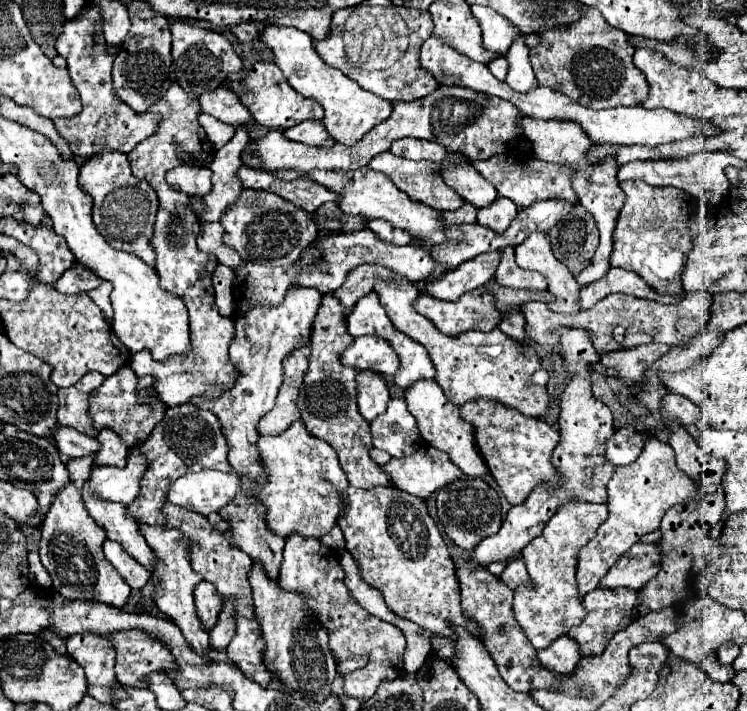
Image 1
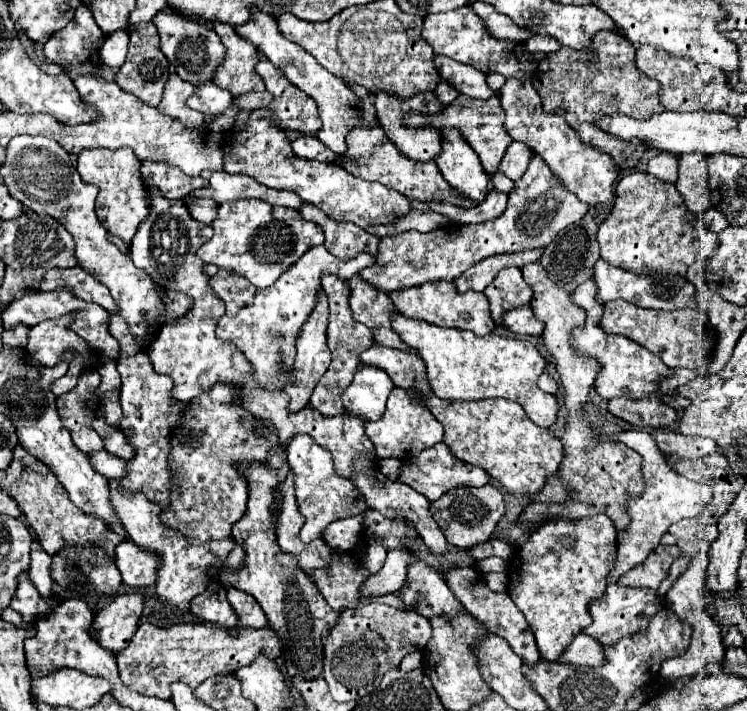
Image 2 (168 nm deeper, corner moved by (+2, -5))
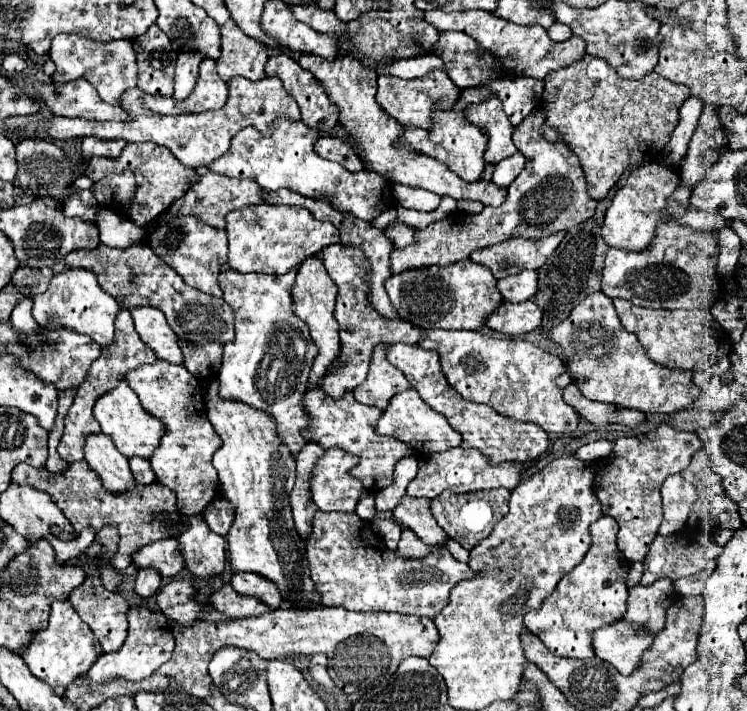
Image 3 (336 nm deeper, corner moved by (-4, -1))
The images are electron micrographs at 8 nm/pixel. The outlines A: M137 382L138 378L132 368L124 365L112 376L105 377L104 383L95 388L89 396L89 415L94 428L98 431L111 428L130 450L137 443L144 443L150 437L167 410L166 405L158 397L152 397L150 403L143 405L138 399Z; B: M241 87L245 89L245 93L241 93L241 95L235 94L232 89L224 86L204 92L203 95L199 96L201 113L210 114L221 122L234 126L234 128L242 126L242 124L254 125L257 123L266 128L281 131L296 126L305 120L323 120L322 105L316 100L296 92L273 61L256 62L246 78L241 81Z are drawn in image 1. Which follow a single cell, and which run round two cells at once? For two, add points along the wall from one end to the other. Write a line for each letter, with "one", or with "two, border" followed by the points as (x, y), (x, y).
A: one
B: two, border (239, 95), (239, 101), (251, 113), (255, 122)

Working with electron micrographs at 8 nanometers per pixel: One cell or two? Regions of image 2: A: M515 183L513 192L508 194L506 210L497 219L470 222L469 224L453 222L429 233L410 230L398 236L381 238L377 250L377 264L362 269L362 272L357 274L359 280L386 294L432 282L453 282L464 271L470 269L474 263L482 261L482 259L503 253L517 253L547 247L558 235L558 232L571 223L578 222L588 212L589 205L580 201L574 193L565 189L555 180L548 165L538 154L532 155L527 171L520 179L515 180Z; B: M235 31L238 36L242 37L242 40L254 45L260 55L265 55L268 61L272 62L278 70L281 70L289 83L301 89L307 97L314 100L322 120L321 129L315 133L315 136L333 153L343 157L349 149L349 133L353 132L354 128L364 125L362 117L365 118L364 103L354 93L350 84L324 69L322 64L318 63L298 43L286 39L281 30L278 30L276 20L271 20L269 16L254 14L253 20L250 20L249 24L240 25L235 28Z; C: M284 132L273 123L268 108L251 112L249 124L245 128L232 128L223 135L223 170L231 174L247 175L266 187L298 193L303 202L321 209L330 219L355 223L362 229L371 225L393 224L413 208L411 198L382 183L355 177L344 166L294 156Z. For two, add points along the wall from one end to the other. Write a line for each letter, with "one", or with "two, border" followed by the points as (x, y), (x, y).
A: one
B: one
C: one

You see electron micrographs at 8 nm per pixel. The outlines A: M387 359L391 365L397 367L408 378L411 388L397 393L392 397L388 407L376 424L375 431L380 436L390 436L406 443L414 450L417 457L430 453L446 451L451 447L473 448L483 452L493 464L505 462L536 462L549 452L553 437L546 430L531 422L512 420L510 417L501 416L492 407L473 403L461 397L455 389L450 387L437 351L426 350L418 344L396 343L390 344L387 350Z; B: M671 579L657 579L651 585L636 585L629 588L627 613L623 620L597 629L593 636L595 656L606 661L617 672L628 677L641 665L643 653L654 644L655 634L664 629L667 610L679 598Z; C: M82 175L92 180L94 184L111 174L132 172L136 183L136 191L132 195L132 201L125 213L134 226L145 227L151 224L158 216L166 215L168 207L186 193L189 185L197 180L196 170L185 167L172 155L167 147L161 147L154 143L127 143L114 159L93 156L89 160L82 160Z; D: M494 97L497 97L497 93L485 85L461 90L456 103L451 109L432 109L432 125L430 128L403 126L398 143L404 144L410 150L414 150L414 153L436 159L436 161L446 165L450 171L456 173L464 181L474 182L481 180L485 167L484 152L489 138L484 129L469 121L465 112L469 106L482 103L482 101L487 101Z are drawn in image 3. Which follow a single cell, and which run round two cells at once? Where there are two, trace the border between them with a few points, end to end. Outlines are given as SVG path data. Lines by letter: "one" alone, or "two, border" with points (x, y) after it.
A: two, border (411, 388), (425, 402), (437, 410), (462, 437), (461, 445)
B: two, border (623, 620), (633, 622), (654, 634)
C: one
D: one

